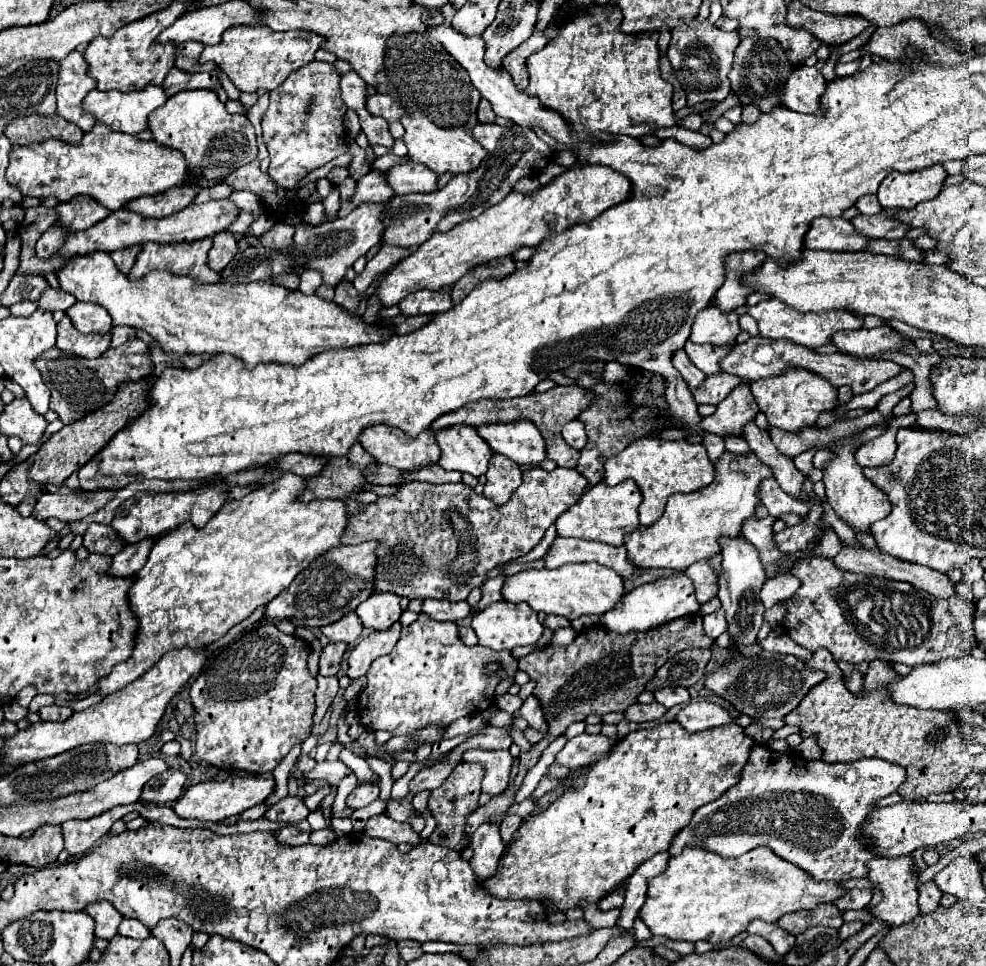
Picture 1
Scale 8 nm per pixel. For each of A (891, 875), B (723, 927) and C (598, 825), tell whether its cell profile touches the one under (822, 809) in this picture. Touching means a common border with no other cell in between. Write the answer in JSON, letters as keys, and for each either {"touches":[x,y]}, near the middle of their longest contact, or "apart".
{"A":{"touches":[867,866]},"B":{"touches":[752,849]},"C":{"touches":[713,800]}}

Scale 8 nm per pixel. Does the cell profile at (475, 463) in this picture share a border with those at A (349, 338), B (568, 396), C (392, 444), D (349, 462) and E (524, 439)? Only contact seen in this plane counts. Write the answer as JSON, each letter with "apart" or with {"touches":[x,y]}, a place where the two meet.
{"A":"apart","B":{"touches":[456,425]},"C":{"touches":[438,446]},"D":"apart","E":{"touches":[483,439]}}

